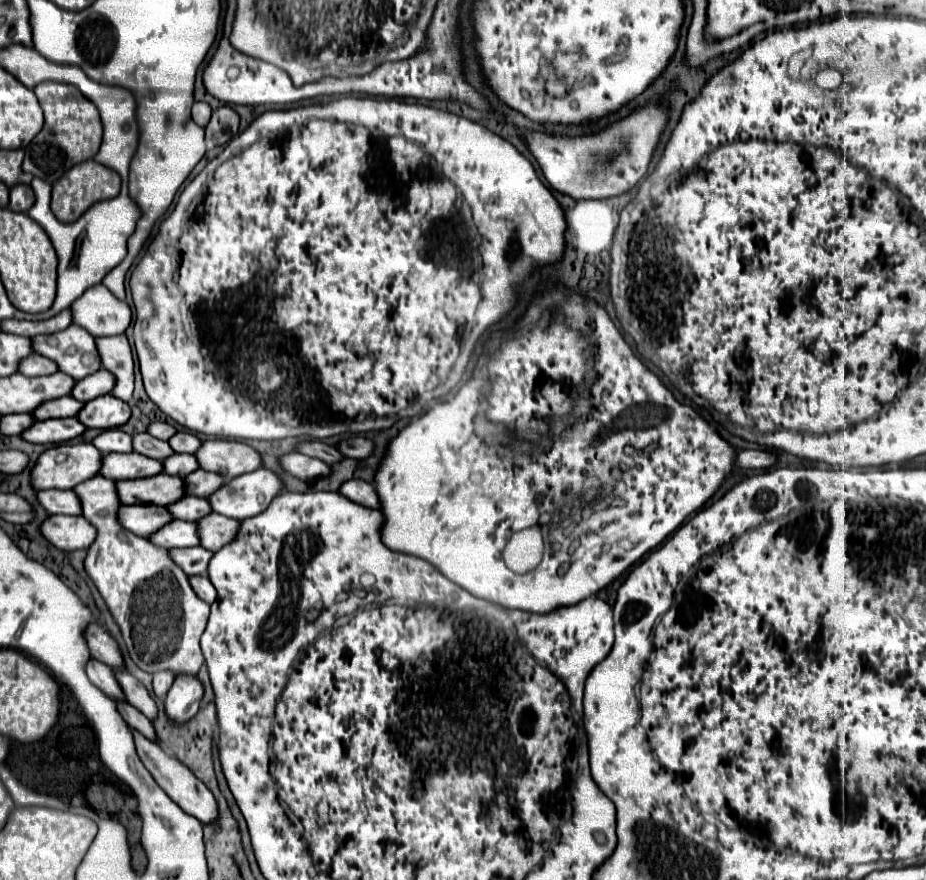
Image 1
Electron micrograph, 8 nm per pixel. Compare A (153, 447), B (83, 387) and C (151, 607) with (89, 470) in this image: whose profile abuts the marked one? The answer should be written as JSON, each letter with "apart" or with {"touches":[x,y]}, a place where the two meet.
{"A":"apart","B":"apart","C":{"touches":[84,480]}}

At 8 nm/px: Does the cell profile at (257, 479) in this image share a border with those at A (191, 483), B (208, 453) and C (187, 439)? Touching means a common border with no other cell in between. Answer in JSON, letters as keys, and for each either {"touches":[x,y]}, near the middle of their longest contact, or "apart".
{"A":{"touches":[216,489]},"B":{"touches":[243,473]},"C":"apart"}

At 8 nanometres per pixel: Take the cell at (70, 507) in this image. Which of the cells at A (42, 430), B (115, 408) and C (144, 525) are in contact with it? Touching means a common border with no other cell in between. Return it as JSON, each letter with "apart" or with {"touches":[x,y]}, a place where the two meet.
{"A":"apart","B":"apart","C":"apart"}

